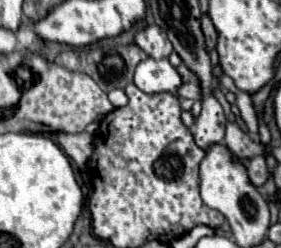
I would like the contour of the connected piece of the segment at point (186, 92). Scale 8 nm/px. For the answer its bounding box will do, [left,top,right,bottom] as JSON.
[178,66,200,100]

